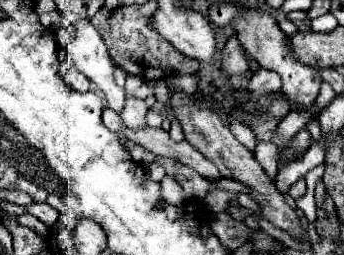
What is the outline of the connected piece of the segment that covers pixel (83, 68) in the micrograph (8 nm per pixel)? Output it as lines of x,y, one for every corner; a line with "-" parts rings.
80,19
74,23
74,27
78,29
78,33
68,47
74,69
84,73
92,83
98,85
98,89
106,95
106,105
110,109
114,109
116,113
122,113
126,95
124,95
124,89
114,83
112,75
114,75
116,63
110,59
106,43
92,27
92,23

